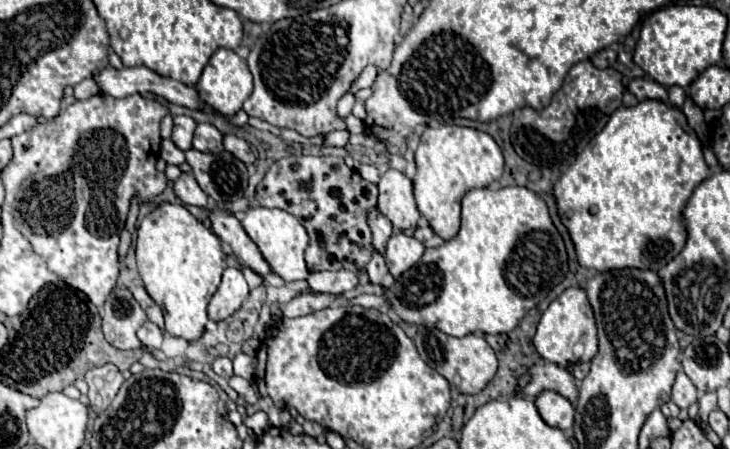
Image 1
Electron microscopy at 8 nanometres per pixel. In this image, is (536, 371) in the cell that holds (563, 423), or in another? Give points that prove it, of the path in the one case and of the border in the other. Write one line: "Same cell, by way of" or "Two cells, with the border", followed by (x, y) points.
Two cells, with the border (534, 400), (544, 390), (553, 390), (569, 399), (575, 405)

